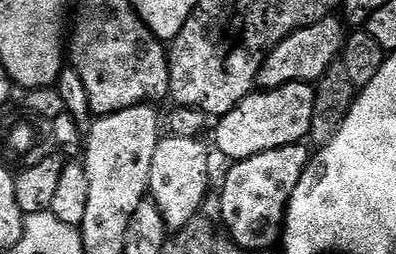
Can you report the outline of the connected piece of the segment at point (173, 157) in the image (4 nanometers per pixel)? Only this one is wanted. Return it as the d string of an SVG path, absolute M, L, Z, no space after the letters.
M167 135L160 139L153 151L153 163L149 171L147 187L150 200L159 206L163 222L167 224L168 230L183 229L190 221L200 216L199 208L202 207L203 200L207 197L207 149L202 145L203 143L199 139L181 139Z

